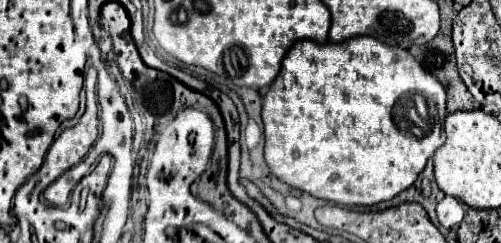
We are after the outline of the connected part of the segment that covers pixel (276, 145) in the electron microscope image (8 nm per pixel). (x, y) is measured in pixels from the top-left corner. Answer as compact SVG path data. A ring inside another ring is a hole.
M359 36L359 38L349 38L349 42L327 42L319 44L313 40L301 40L295 42L289 50L289 54L283 60L281 72L275 78L275 82L269 86L269 92L263 96L263 126L265 126L265 160L271 168L271 172L291 188L303 190L315 198L323 198L341 206L373 206L385 200L395 198L399 192L407 190L413 186L417 176L423 172L427 160L435 154L439 146L445 144L447 136L443 130L443 122L447 116L445 110L445 88L441 82L429 74L407 50L387 46L379 42L373 36Z

